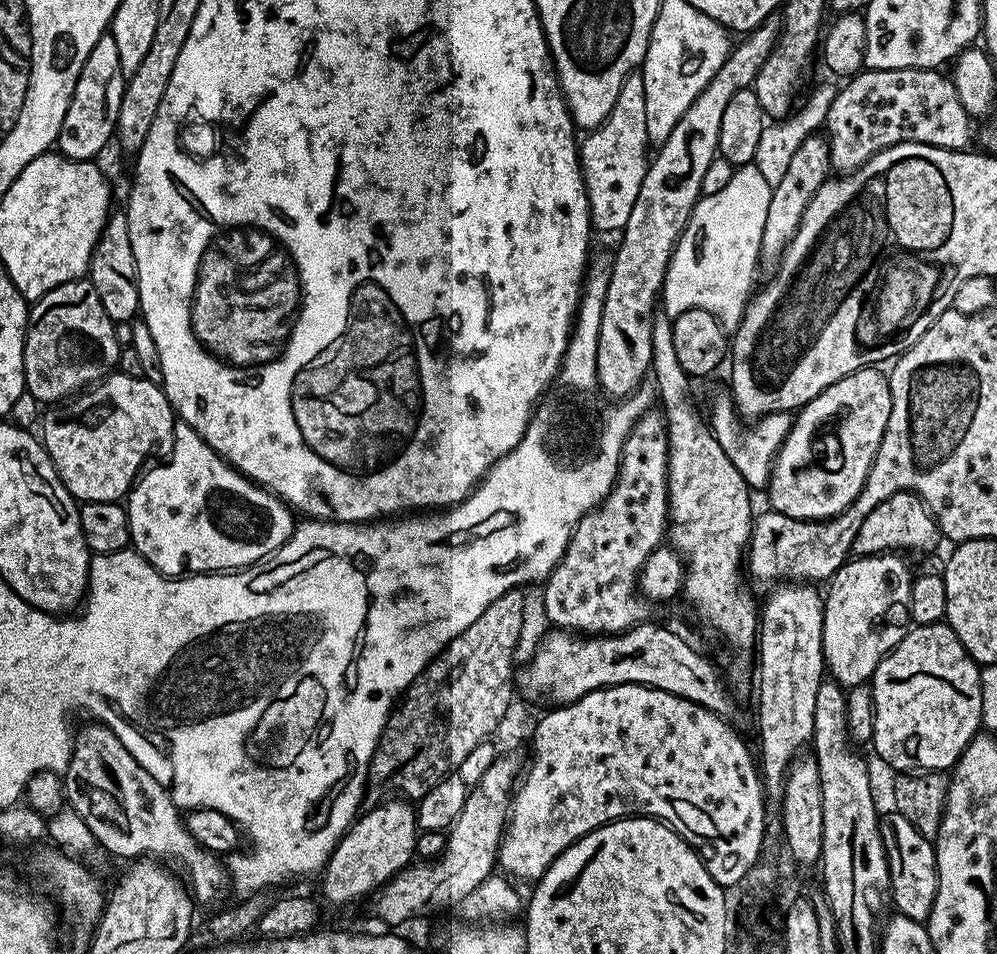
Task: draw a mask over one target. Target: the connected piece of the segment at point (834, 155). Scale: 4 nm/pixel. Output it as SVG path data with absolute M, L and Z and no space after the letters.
M903 68L902 70L861 70L839 89L830 106L826 123L826 139L832 168L847 174L862 167L869 158L895 144L929 144L939 148L964 150L972 140L972 124L968 112L958 102L958 90L943 71L930 68Z

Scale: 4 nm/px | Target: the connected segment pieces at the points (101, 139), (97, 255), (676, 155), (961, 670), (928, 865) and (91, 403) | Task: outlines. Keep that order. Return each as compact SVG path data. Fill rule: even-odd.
M105 34L94 42L94 50L86 54L86 62L78 74L66 118L62 118L62 130L58 134L55 147L61 156L71 160L97 159L96 155L109 143L113 143L118 122L118 106L122 106L122 94L126 77L122 62L118 62L118 46L114 46L111 34Z
M113 211L109 215L92 251L92 260L88 264L86 276L91 280L95 290L98 290L98 302L102 302L102 310L106 310L113 325L137 319L140 311L140 291L138 290L138 270L134 262L134 246L130 246L127 211Z
M779 15L767 16L763 22L753 28L743 37L740 45L733 47L726 62L710 78L710 82L690 102L690 110L678 118L678 126L670 130L668 136L663 137L660 149L655 149L651 157L645 177L642 180L642 188L635 199L634 210L630 213L623 231L619 233L620 245L616 248L616 257L610 260L610 282L606 286L606 298L602 306L602 318L598 330L598 354L596 355L596 383L601 393L608 396L628 396L640 383L644 376L649 375L652 366L652 314L658 308L658 301L662 296L664 287L664 275L668 272L668 264L672 261L672 252L676 249L676 243L684 233L684 227L696 208L696 203L702 195L700 187L702 178L706 175L706 169L710 162L719 153L718 134L722 130L722 114L726 114L726 106L730 106L730 98L738 94L738 90L752 88L758 78L758 70L762 70L762 62L770 58L770 50L774 50L776 39L780 36L782 20Z
M946 622L909 630L902 642L880 659L870 683L876 707L870 744L897 773L952 770L981 731L980 668Z
M895 810L879 817L880 837L886 850L890 870L890 904L899 915L911 920L927 921L936 901L939 874L936 869L936 846L919 832L903 815Z
M116 370L105 375L96 386L93 392L73 395L67 402L57 403L45 411L48 413L44 416L42 443L61 482L76 501L110 504L127 497L138 473L145 467L144 459L155 448L171 449L177 421L174 419L172 403L168 401L163 387L151 384L143 376L130 378Z

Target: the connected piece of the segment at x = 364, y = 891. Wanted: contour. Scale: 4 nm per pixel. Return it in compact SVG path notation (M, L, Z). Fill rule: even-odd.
M388 798L376 807L369 807L344 833L328 857L322 869L323 899L332 904L356 904L363 896L371 897L413 863L417 837L416 810L407 799Z

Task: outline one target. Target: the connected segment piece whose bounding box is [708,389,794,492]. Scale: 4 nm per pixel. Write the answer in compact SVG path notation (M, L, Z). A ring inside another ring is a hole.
M727 389L713 396L710 414L708 413L709 425L715 437L718 438L722 450L730 458L730 462L737 467L738 472L742 474L742 478L748 484L749 489L760 490L760 492L767 489L772 474L772 464L792 428L793 419L793 413L775 412L771 416L764 417L757 423L757 426L744 425L736 410L732 395Z

